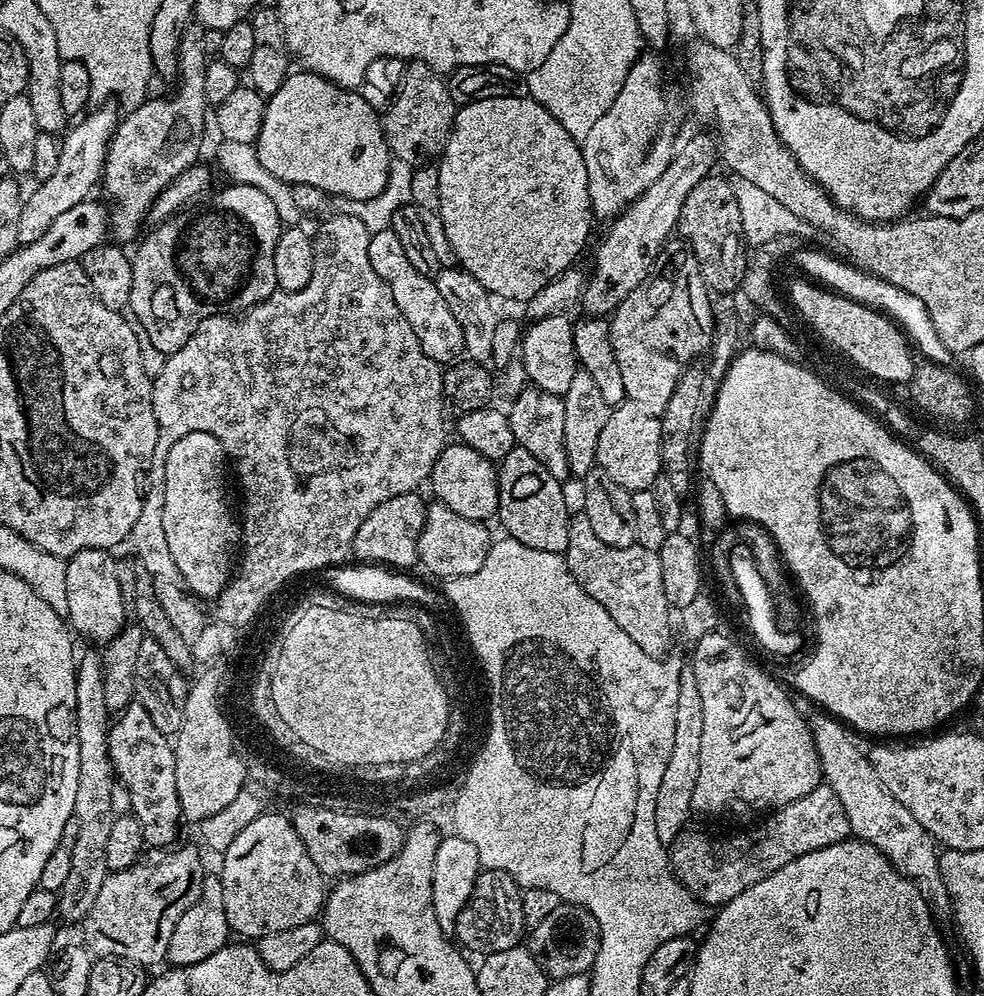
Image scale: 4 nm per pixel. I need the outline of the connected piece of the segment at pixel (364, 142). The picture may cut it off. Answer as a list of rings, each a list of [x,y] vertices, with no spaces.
[[[307,70],[299,71],[293,71],[288,81],[267,101],[260,139],[254,145],[258,158],[262,158],[262,166],[266,166],[274,178],[289,186],[318,186],[333,197],[372,200],[382,195],[388,188],[388,167],[394,164],[394,157],[388,151],[377,109],[370,107],[359,91],[339,88],[337,84],[331,84],[326,78]]]

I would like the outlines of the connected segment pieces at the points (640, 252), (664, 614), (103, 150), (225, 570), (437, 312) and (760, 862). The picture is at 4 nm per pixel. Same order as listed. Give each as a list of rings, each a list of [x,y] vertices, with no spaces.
[[[711,135],[708,136],[692,136],[685,144],[683,141],[679,145],[676,155],[673,156],[670,166],[662,174],[662,178],[658,178],[658,182],[654,182],[654,186],[647,188],[633,204],[628,205],[619,216],[609,223],[612,225],[609,226],[608,233],[601,238],[600,245],[596,248],[596,265],[592,268],[592,276],[590,272],[584,286],[582,308],[588,311],[585,313],[589,317],[604,318],[615,312],[617,306],[636,287],[645,283],[653,275],[652,267],[655,266],[656,259],[660,256],[660,247],[667,242],[671,232],[677,231],[676,223],[682,214],[682,202],[686,202],[686,194],[690,194],[690,190],[694,190],[694,186],[698,186],[698,182],[702,182],[702,178],[709,176],[715,169],[712,167],[718,164],[717,141]]]
[[[576,514],[568,521],[568,551],[566,553],[568,569],[572,572],[573,578],[594,598],[630,638],[634,638],[637,646],[642,646],[646,654],[657,658],[664,658],[669,655],[672,648],[672,620],[668,617],[670,606],[666,602],[666,590],[662,590],[662,562],[657,553],[646,550],[641,544],[631,544],[628,548],[618,546],[606,546],[598,534],[594,534],[590,526],[590,518],[582,514]]]
[[[84,114],[63,133],[60,140],[58,170],[54,170],[50,178],[39,181],[35,185],[37,188],[29,196],[27,193],[23,197],[18,218],[20,244],[29,244],[42,238],[42,234],[46,234],[54,218],[66,214],[70,206],[78,206],[78,202],[87,200],[93,195],[92,187],[95,184],[97,187],[101,183],[104,159],[108,156],[108,143],[112,140],[112,133],[115,132],[117,123],[118,116],[104,116],[98,124],[86,122]]]
[[[195,432],[194,434],[186,434],[182,438],[178,438],[178,442],[174,442],[174,446],[170,446],[170,454],[166,454],[166,503],[162,505],[162,530],[166,532],[167,545],[170,546],[172,557],[178,565],[178,569],[186,578],[186,586],[193,595],[199,596],[201,601],[212,602],[220,596],[227,586],[230,577],[234,572],[234,557],[237,555],[237,545],[242,539],[242,524],[238,519],[238,512],[232,509],[232,496],[228,493],[228,468],[224,465],[226,461],[226,453],[222,442],[218,442],[218,438],[214,438],[214,434],[206,434],[205,432]]]
[[[391,227],[375,229],[370,238],[370,266],[382,282],[394,294],[394,302],[398,302],[398,310],[410,322],[410,330],[418,338],[418,346],[422,346],[422,354],[426,358],[434,358],[434,362],[441,366],[447,366],[465,355],[463,328],[458,319],[454,318],[445,299],[438,294],[438,286],[435,279],[426,274],[418,274],[406,258],[406,250],[402,250],[402,242],[398,242],[398,234],[394,234]]]
[[[824,782],[810,790],[810,794],[794,798],[794,802],[767,813],[761,820],[764,821],[753,830],[752,836],[708,840],[704,832],[684,831],[670,846],[670,868],[675,879],[686,885],[703,904],[723,906],[738,898],[742,890],[754,886],[754,882],[762,882],[774,870],[782,870],[782,866],[794,862],[794,858],[834,846],[853,835],[838,795]]]

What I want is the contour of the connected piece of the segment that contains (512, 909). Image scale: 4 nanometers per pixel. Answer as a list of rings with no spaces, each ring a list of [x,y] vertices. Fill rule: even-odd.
[[[484,868],[480,877],[474,882],[470,902],[462,906],[462,914],[458,914],[456,919],[455,935],[460,936],[459,947],[469,953],[480,952],[481,957],[521,947],[526,936],[521,891],[516,879],[506,870]]]

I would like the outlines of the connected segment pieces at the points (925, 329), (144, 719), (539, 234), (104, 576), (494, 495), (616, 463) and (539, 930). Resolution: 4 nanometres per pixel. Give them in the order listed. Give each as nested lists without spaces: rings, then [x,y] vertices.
[[[797,249],[792,253],[790,260],[791,263],[796,264],[798,269],[803,271],[801,273],[807,279],[817,282],[821,287],[836,291],[842,296],[848,296],[868,308],[883,310],[895,323],[899,324],[917,351],[920,350],[925,355],[923,357],[927,361],[945,366],[953,363],[951,360],[954,360],[954,354],[948,351],[946,346],[943,346],[942,340],[938,338],[937,331],[934,330],[930,320],[929,311],[912,294],[907,294],[900,287],[896,287],[884,279],[878,279],[843,259],[840,261],[818,250]]]
[[[139,702],[125,706],[124,711],[111,721],[108,753],[123,791],[124,788],[128,791],[128,800],[132,803],[131,815],[139,818],[145,841],[152,846],[175,845],[182,817],[178,802],[178,782],[174,782],[174,744],[162,730],[158,730],[158,726],[154,726],[150,714]]]
[[[524,94],[516,95],[495,96],[478,102],[467,102],[457,107],[452,133],[438,160],[440,169],[438,194],[440,195],[442,226],[446,226],[446,238],[450,238],[450,246],[454,246],[454,254],[459,267],[476,278],[493,297],[501,296],[504,300],[526,302],[534,294],[538,294],[538,290],[542,290],[546,282],[550,282],[558,274],[562,274],[567,268],[577,263],[576,259],[579,258],[580,251],[588,244],[588,235],[592,232],[594,217],[586,178],[586,162],[581,145],[574,138],[570,138],[570,134],[566,134],[562,122],[558,122],[558,118],[554,118],[554,114],[547,112],[538,101]]]
[[[95,548],[94,550],[82,550],[78,554],[74,554],[67,561],[68,569],[66,570],[66,606],[68,607],[67,623],[70,625],[71,631],[77,637],[85,636],[88,640],[100,644],[96,646],[107,645],[109,640],[114,639],[118,633],[126,626],[124,620],[124,607],[126,601],[122,590],[118,586],[118,578],[116,577],[117,561],[112,560],[113,553],[111,551]]]
[[[459,442],[445,443],[443,450],[438,454],[438,458],[432,467],[432,475],[430,477],[430,485],[432,484],[432,492],[437,501],[445,504],[450,510],[454,510],[454,514],[462,514],[462,518],[470,518],[471,520],[479,520],[488,522],[488,519],[495,517],[500,510],[500,477],[498,468],[495,463],[486,458],[482,458],[482,454],[478,454],[478,450],[470,450],[470,446]]]
[[[625,402],[611,409],[606,418],[606,426],[602,426],[602,434],[598,434],[598,450],[596,451],[596,467],[601,468],[618,486],[628,492],[646,492],[655,485],[662,474],[660,451],[662,450],[661,417],[642,410],[642,406]]]
[[[560,903],[542,922],[531,929],[526,947],[542,970],[552,980],[565,980],[568,976],[583,976],[591,973],[600,949],[600,931],[594,914],[577,904]]]

